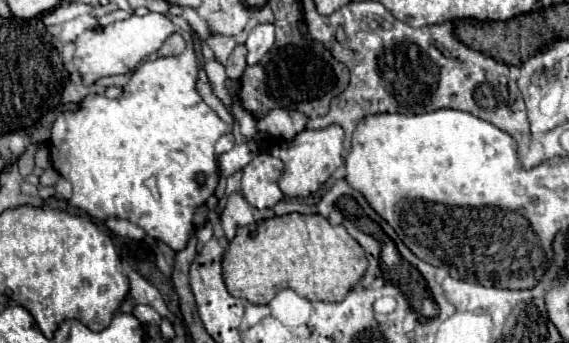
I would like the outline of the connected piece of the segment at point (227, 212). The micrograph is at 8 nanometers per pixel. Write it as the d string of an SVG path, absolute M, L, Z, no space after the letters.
M233 192L227 200L227 206L221 214L221 224L223 224L223 232L225 232L225 238L227 240L233 240L237 228L241 226L249 226L253 224L255 218L253 218L253 208L247 206L245 198L239 194L239 192Z

